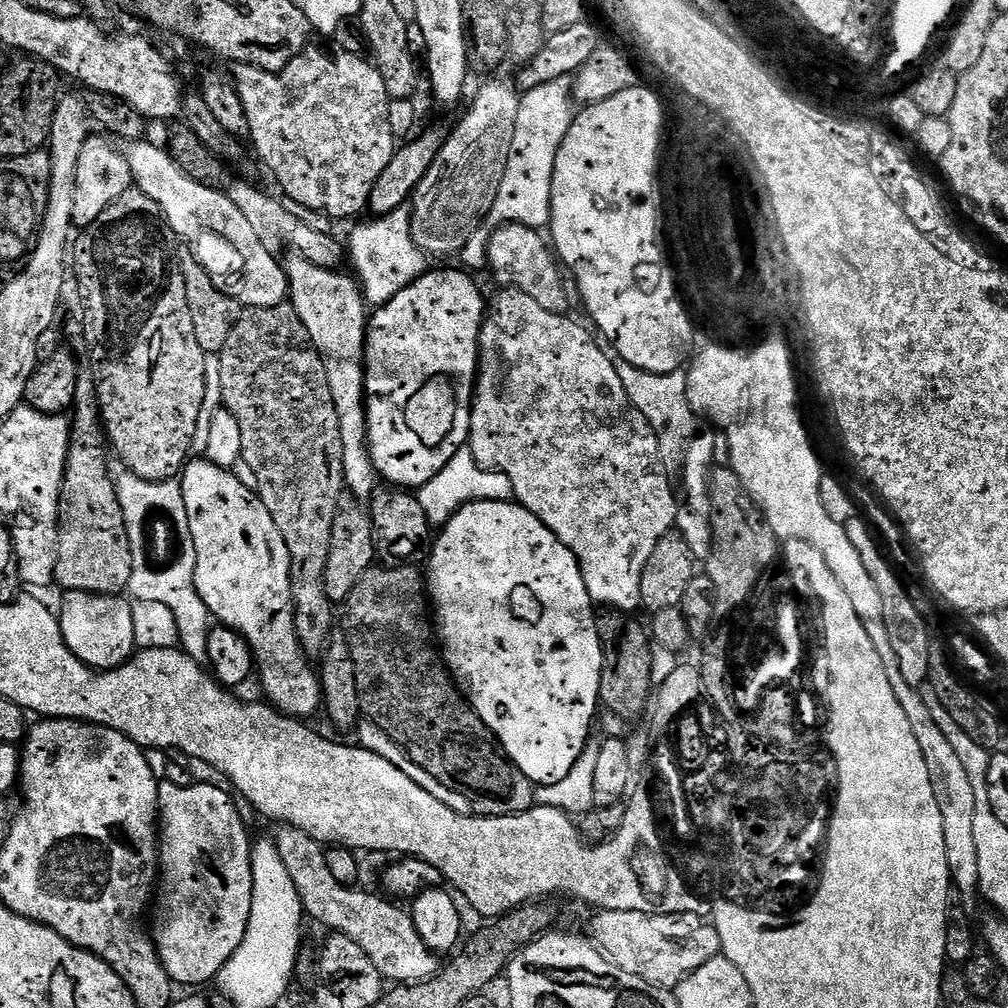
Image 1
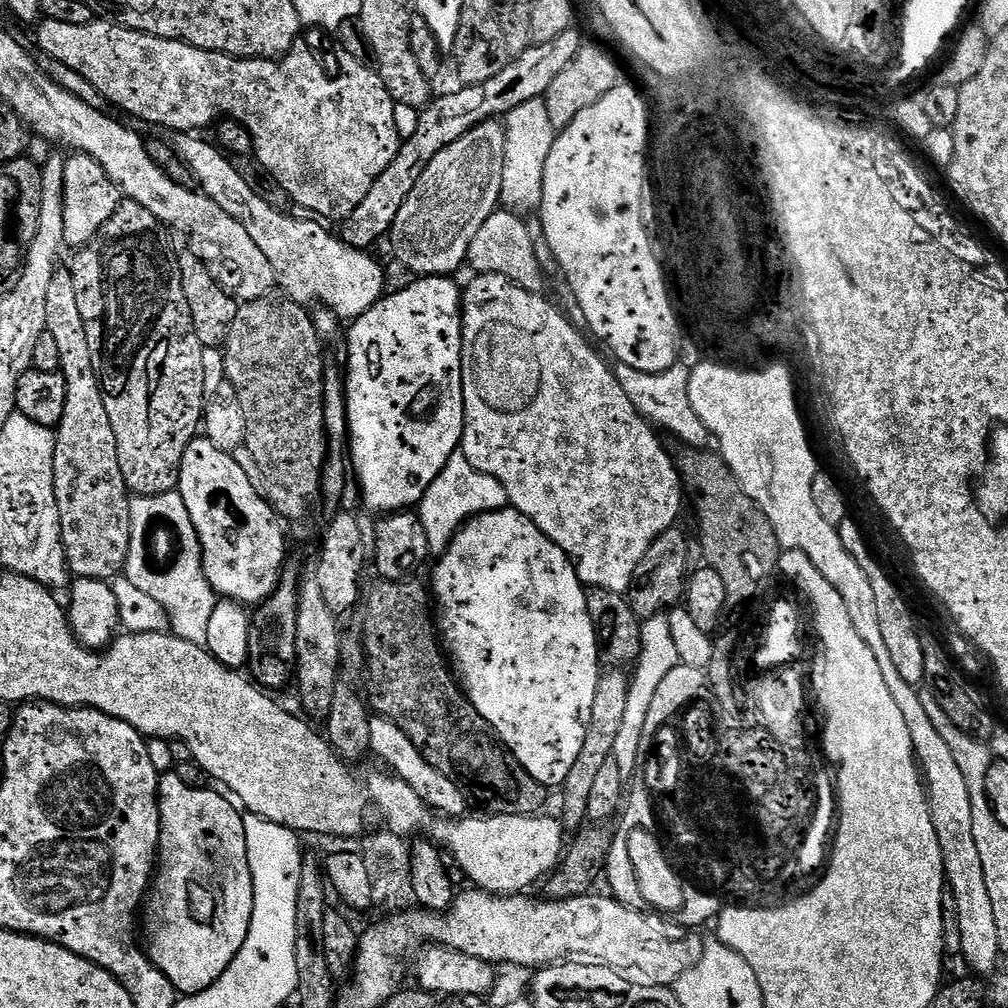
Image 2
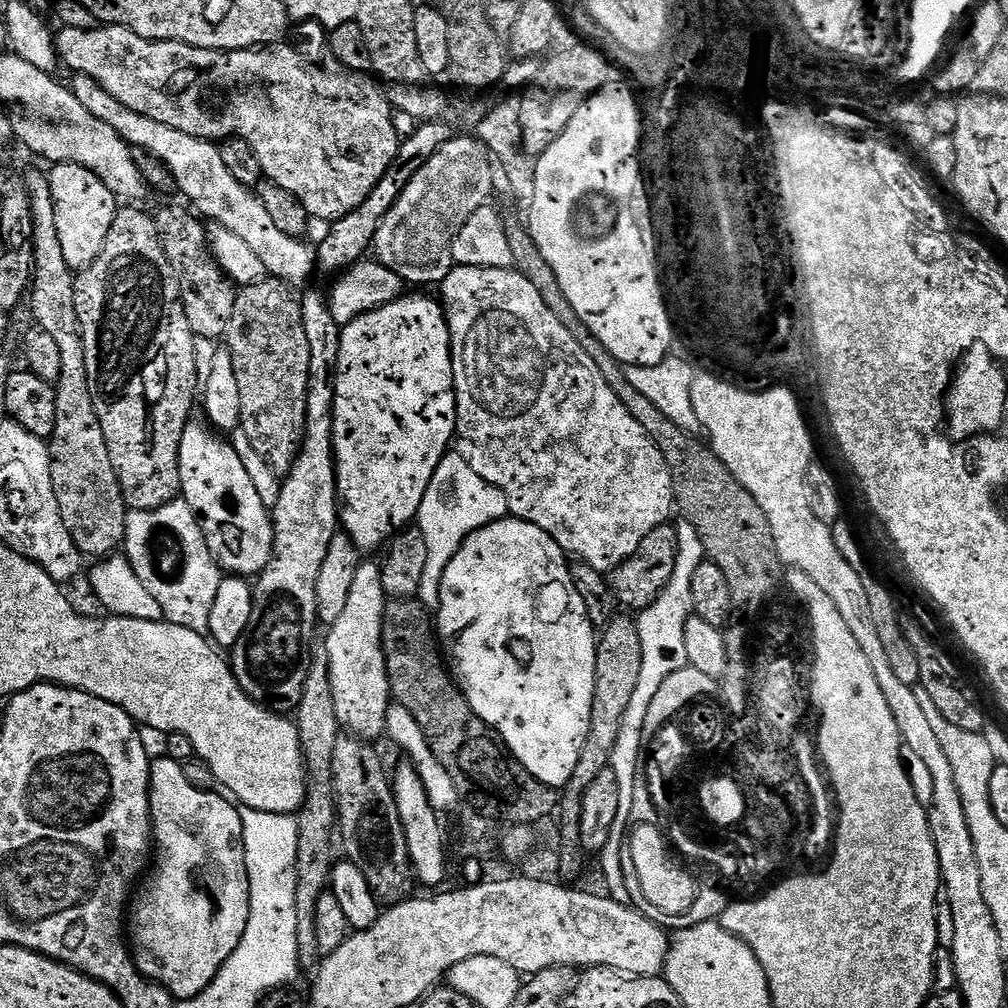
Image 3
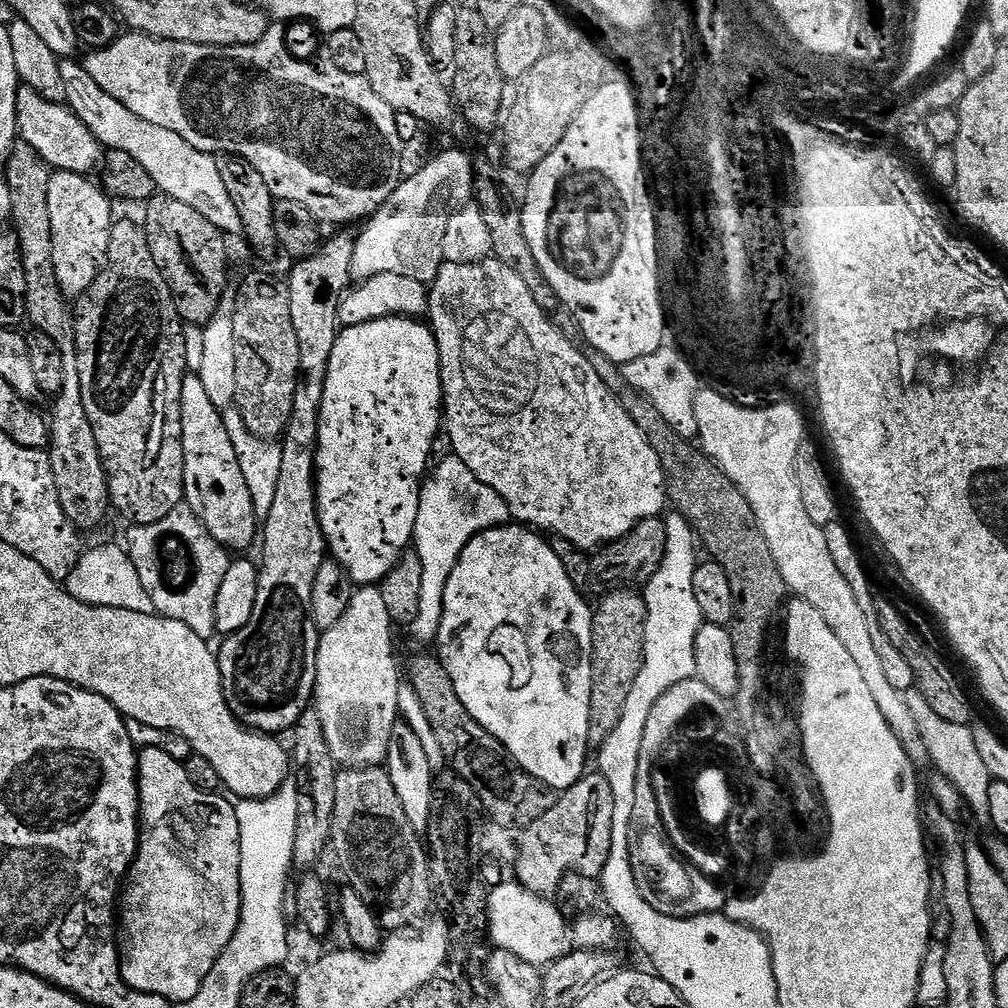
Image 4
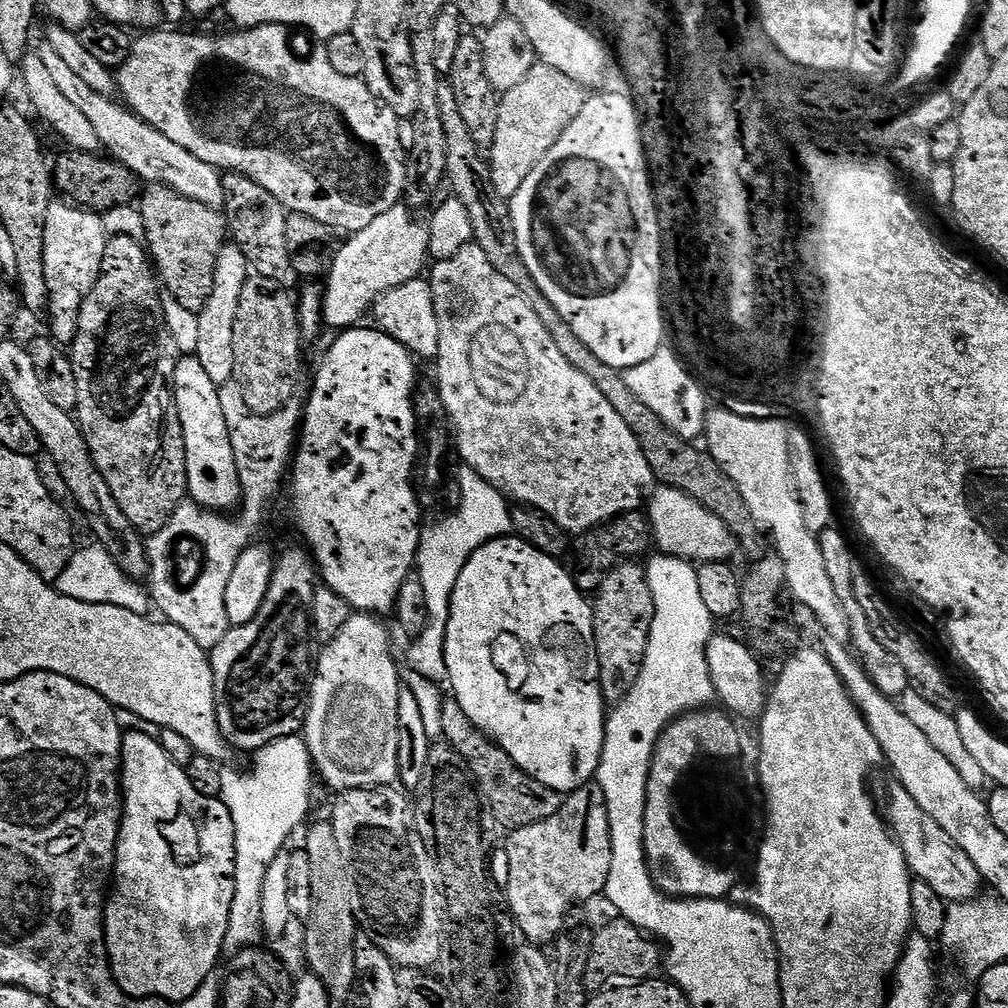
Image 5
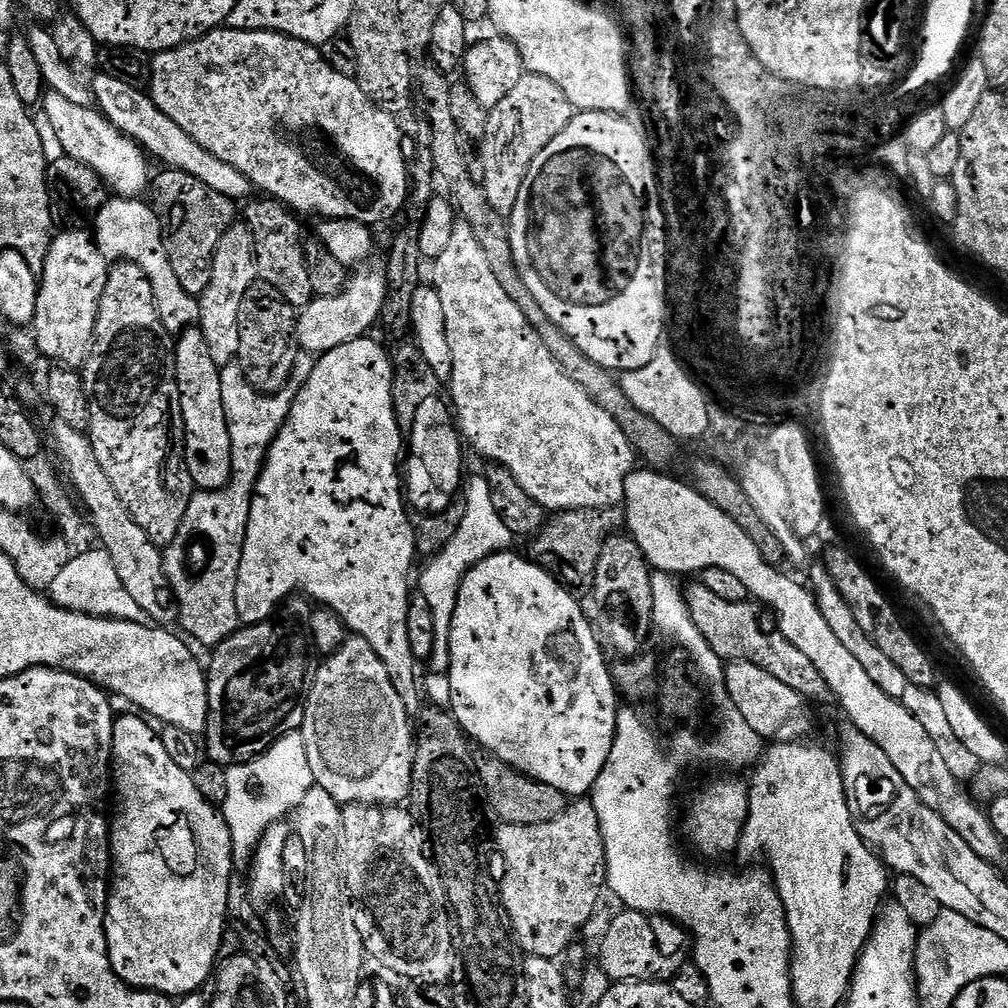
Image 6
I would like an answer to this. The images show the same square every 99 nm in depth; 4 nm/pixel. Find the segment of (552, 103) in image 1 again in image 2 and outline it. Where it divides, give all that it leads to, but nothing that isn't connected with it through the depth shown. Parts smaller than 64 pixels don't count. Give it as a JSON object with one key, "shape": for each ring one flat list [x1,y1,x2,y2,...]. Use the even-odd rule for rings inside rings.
{"shape":[[543,99,522,102,522,106,510,110,503,126,506,134,503,203,512,210,539,209,542,202,546,158,550,158,550,150,556,141,558,129,551,124,551,116]]}

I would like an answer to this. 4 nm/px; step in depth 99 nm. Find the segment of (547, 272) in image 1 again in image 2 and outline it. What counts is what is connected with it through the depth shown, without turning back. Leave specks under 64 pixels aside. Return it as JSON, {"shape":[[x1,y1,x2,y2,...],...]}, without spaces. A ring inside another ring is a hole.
{"shape":[[497,210,490,214,470,242,467,267,472,267,471,271,476,274,489,272,504,276,527,292,543,293,544,268,540,265,540,256,536,253,535,242,532,241,532,232,516,216,519,215,512,210]]}

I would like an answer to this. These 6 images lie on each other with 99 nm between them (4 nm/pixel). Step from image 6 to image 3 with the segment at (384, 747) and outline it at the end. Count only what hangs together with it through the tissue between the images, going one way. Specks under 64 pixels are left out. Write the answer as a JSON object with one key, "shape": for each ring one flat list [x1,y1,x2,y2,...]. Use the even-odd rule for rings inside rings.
{"shape":[[361,562,358,566,358,574,354,574,354,586,350,586,350,598,346,601,342,615,338,618,338,622,334,622,327,629,328,645,326,645,326,651,328,669,330,670,330,686,334,688,334,710,338,714,338,722,351,735,369,742,376,742,379,736,385,735,386,714,388,713,388,705,392,700,386,658,384,657,384,643,382,642,385,603,386,597,380,577,379,563]]}

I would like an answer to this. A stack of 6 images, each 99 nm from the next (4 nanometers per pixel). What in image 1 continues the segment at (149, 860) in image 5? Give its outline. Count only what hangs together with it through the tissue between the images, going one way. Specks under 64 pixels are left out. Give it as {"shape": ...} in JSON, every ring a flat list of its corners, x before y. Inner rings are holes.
{"shape":[[167,782,160,785,160,811,158,813,158,891,154,896,154,916,156,912,156,924,151,925,152,940,156,944,156,952,160,955,166,974,170,974,173,985,180,984,208,984,219,977,220,971,230,962,234,950,242,946,242,938,246,938,246,926,250,922,250,910,252,909,252,846,253,837,248,837,248,828,240,821,240,812,232,805,232,800,220,788,212,784,195,782,183,788]]}

